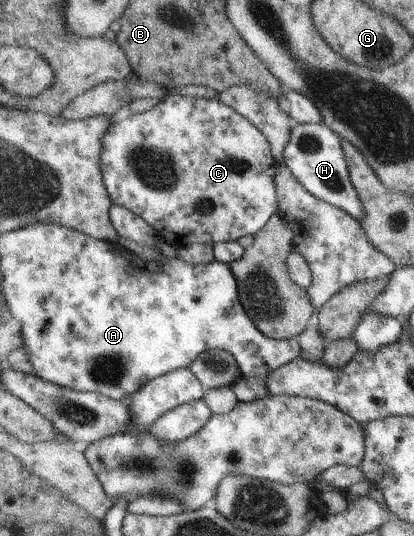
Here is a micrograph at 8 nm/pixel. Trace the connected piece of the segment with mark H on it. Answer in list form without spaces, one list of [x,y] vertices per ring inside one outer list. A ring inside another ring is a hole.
[[[297,122],[292,128],[290,141],[284,152],[285,165],[291,169],[297,180],[309,192],[314,193],[316,197],[332,204],[334,207],[342,208],[360,223],[363,223],[366,219],[366,210],[364,204],[361,203],[362,200],[359,198],[356,186],[353,184],[345,151],[343,150],[342,139],[324,122]]]

